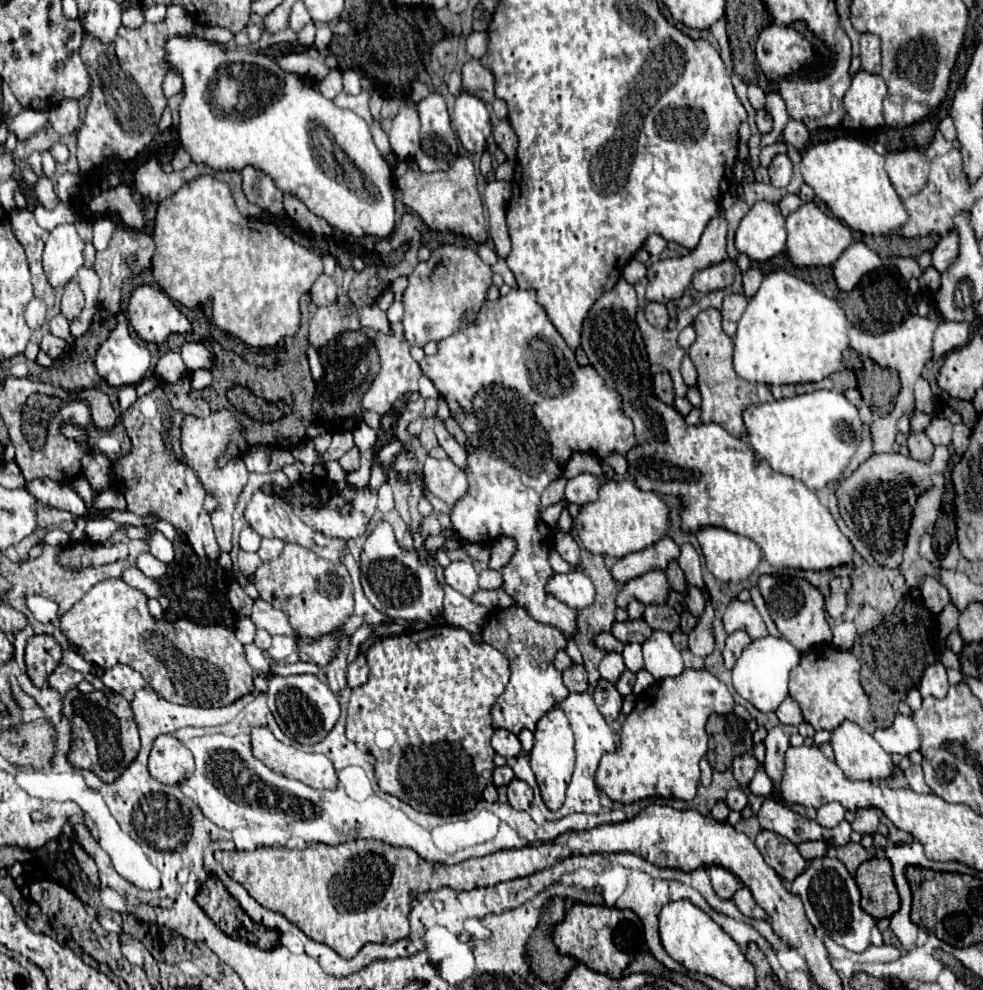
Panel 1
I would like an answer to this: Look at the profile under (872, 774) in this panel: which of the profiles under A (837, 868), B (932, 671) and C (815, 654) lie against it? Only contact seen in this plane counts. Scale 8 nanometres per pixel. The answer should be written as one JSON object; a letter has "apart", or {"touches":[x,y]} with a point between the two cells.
{"A":"apart","B":"apart","C":{"touches":[855,723]}}

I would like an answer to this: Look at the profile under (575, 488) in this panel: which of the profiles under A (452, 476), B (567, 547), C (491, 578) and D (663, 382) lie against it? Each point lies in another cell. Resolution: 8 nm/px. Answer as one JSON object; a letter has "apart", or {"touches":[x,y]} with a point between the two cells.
{"A":"apart","B":"apart","C":"apart","D":"apart"}

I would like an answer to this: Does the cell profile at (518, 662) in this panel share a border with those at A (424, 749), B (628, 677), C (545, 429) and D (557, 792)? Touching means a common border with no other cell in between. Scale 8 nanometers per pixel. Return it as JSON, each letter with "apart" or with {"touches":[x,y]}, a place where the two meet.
{"A":{"touches":[507,680]},"B":"apart","C":{"touches":[541,622]},"D":{"touches":[543,715]}}

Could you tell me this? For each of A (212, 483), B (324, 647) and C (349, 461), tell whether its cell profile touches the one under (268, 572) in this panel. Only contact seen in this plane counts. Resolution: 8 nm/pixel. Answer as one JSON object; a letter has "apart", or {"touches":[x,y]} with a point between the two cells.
{"A":"apart","B":{"touches":[320,637]},"C":"apart"}

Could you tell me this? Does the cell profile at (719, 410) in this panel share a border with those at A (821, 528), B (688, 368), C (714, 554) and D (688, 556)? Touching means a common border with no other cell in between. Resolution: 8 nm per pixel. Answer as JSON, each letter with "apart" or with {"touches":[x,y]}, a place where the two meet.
{"A":{"touches":[723,429]},"B":{"touches":[695,368]},"C":"apart","D":"apart"}

